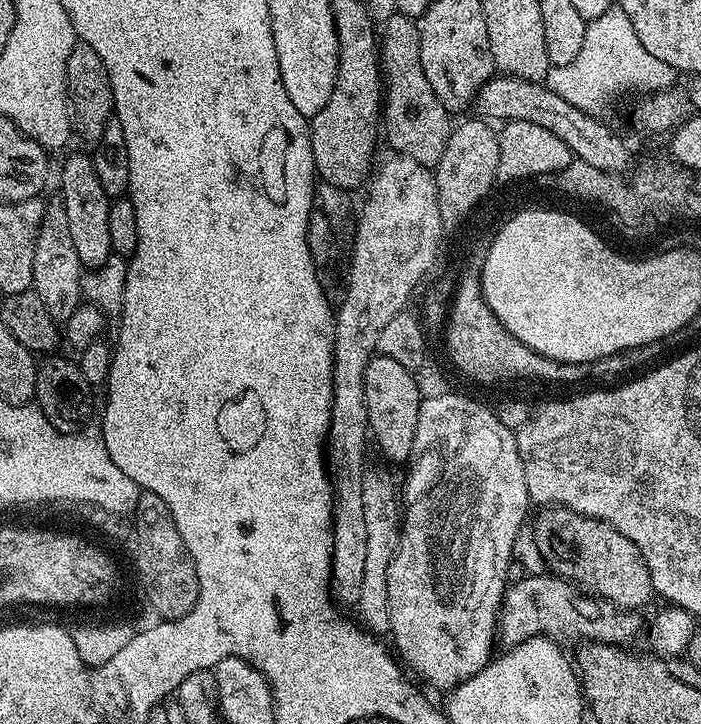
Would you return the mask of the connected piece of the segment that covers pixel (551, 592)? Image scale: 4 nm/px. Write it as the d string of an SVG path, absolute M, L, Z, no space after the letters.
M527 574L516 584L509 583L508 591L504 594L504 602L500 605L500 618L498 621L498 640L504 646L521 644L535 636L551 636L564 640L576 640L575 642L595 642L597 644L615 644L617 646L631 645L631 640L636 635L641 635L641 613L627 608L617 608L615 604L601 600L579 588L570 580L563 580L555 574L548 576L533 576Z

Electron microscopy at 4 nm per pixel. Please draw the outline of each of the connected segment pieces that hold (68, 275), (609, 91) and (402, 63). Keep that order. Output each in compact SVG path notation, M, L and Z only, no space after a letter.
M59 202L49 203L44 210L44 221L36 235L34 248L34 274L32 288L42 298L49 314L63 322L74 314L74 310L82 302L80 282L82 279L82 265L78 258L78 250L74 250L74 241L70 238L70 222L66 222L66 210Z
M613 6L598 18L585 23L582 50L578 50L578 58L566 66L549 67L546 83L550 91L556 92L558 98L566 98L570 106L578 106L578 110L583 112L604 114L600 112L606 111L615 102L616 96L623 92L661 92L663 88L673 87L677 83L676 79L676 69L654 58L654 54L642 46L642 41L634 31L634 22L626 18L622 9Z
M399 10L383 21L380 42L380 67L382 69L382 126L388 134L388 144L393 153L414 158L414 162L425 166L435 166L446 150L446 142L454 127L447 108L442 106L438 94L426 82L426 70L422 70L422 50L420 49L420 25L413 17L404 16Z

